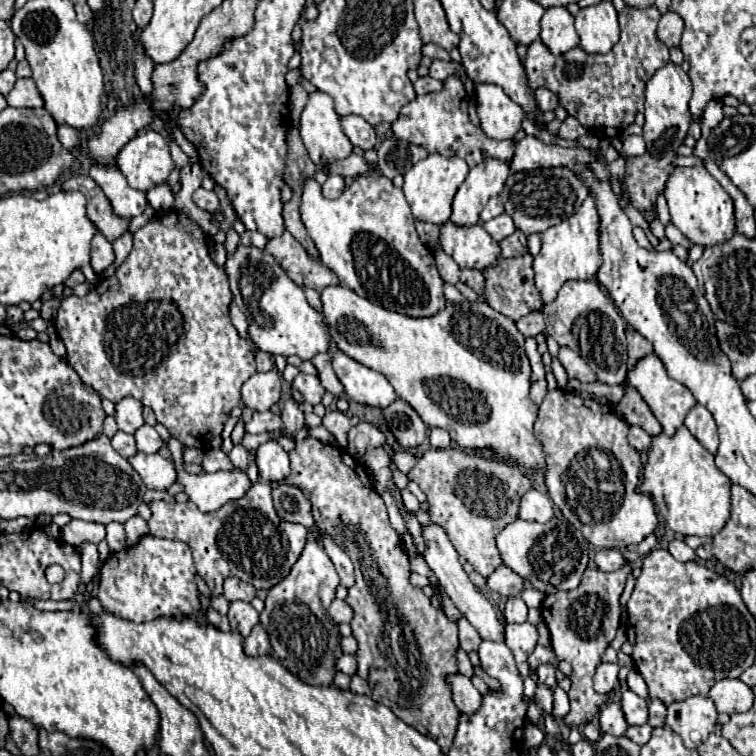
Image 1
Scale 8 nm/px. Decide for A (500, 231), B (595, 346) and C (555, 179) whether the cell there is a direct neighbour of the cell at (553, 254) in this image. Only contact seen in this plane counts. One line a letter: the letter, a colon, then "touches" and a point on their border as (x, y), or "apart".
A: apart
B: touches (564, 283)
C: touches (566, 217)

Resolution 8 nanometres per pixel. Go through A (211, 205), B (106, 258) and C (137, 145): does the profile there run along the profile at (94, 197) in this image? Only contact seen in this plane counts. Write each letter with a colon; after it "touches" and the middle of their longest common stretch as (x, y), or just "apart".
A: apart
B: touches (104, 236)
C: apart

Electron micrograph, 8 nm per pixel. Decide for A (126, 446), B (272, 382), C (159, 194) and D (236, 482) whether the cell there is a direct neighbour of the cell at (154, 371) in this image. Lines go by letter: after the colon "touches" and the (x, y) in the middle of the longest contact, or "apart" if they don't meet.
A: apart
B: touches (241, 386)
C: touches (166, 213)
D: touches (171, 436)

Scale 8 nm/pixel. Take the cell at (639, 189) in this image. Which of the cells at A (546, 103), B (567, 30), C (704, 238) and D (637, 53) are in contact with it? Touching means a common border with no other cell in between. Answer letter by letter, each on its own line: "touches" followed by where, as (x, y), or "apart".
A: apart
B: apart
C: touches (667, 180)
D: touches (647, 82)

